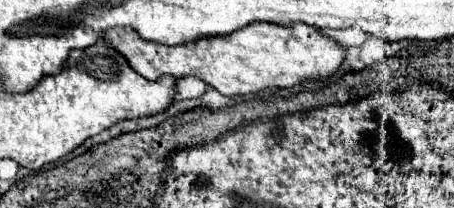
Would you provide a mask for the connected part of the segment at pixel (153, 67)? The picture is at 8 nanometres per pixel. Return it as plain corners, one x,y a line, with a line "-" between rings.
260,22
260,26
248,26
248,30
240,30
240,34
232,34
232,38
212,38
212,42
190,42
188,46
164,46
158,42
146,42
136,38
132,30
120,30
120,34
108,34
108,40
120,54
132,62
132,68
138,70
148,80
156,80
164,74
174,78
196,76
206,84
214,86
224,96
242,96
256,94
266,88
292,88
304,80
320,80
334,74
346,58
346,48
334,38
322,34
314,26
296,26
296,30
284,30
284,26
268,26
268,22

